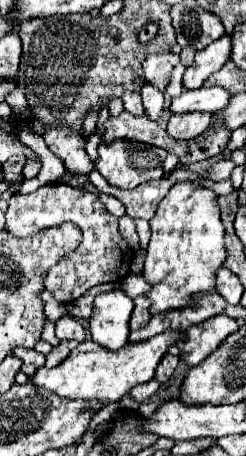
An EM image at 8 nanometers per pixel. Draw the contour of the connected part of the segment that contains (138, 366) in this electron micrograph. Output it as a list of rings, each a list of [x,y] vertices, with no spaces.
[[[166,331],[162,335],[156,335],[152,339],[146,339],[142,343],[128,343],[118,351],[106,351],[104,347],[96,345],[94,341],[86,339],[82,341],[66,361],[58,367],[40,367],[32,377],[30,383],[36,387],[44,387],[64,399],[82,399],[82,401],[98,401],[102,405],[118,403],[134,385],[146,383],[154,377],[154,369],[160,363],[162,355],[168,351],[170,345],[174,345],[182,333]]]

